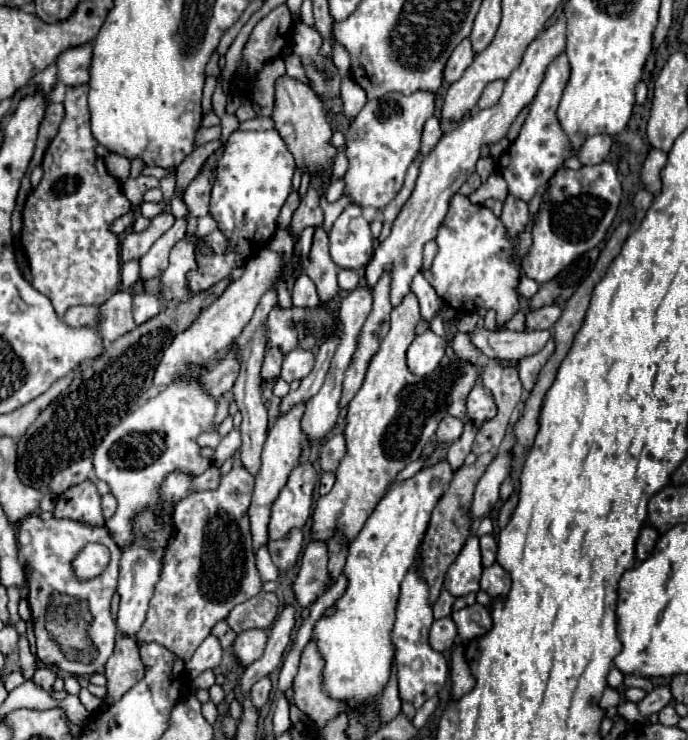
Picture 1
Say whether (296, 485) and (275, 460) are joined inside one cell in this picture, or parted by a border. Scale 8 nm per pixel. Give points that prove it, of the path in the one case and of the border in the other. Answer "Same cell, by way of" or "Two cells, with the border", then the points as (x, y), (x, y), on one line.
Two cells, with the border (269, 540), (268, 525), (272, 505), (276, 497), (278, 497), (278, 493), (286, 484), (288, 475), (299, 464)

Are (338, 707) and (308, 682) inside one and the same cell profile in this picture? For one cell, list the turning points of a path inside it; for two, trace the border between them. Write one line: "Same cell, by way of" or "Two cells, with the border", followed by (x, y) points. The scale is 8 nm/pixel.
Same cell, by way of (335, 707)

